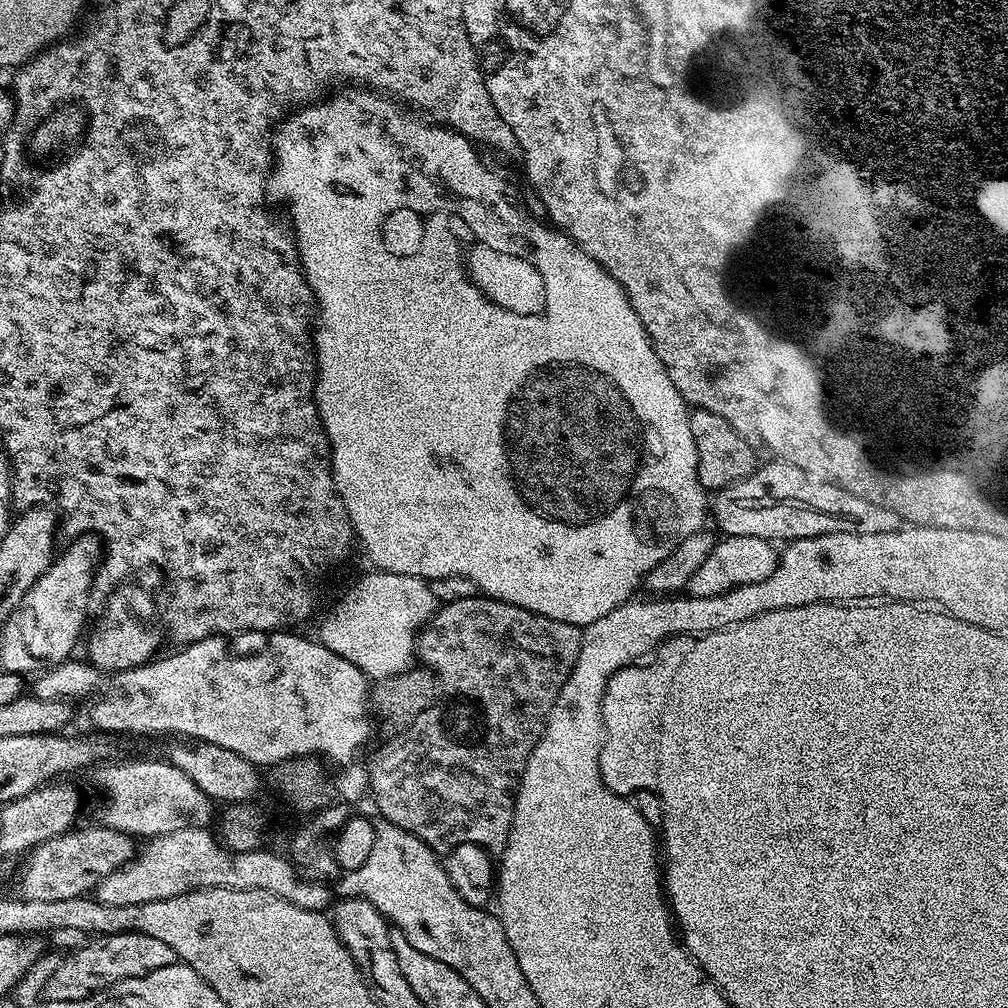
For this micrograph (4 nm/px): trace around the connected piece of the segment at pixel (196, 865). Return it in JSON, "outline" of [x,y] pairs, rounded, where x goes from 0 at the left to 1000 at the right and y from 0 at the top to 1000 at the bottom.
{"outline":[[[209,820],[182,821],[167,825],[164,829],[144,832],[129,855],[105,867],[105,871],[101,871],[99,877],[96,877],[93,882],[93,889],[94,892],[109,899],[129,899],[141,895],[157,895],[161,891],[188,885],[191,881],[227,881],[228,883],[264,883],[268,887],[276,887],[276,891],[293,894],[296,884],[296,878],[294,878],[296,861],[285,848],[282,849],[269,845],[263,839],[234,845],[226,841]]]}

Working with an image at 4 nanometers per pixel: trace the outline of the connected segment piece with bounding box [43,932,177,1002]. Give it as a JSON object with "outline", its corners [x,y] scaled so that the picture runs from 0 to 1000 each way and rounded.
{"outline":[[[118,925],[108,929],[95,929],[88,933],[91,933],[88,937],[73,941],[67,949],[63,948],[59,953],[57,961],[46,974],[43,984],[45,993],[80,992],[92,988],[94,984],[102,984],[104,980],[122,972],[144,968],[161,958],[176,955],[173,942],[169,942],[169,938],[165,938],[165,935],[157,931],[149,931],[149,927]]]}

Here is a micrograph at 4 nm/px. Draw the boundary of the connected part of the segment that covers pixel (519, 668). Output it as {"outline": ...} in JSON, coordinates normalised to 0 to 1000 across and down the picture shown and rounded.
{"outline":[[[471,590],[460,591],[457,595],[448,595],[445,599],[438,598],[425,618],[417,624],[417,629],[413,632],[412,654],[428,666],[435,676],[437,691],[424,704],[415,708],[404,721],[394,725],[397,727],[390,734],[383,735],[370,748],[369,755],[364,755],[363,758],[367,794],[373,797],[373,802],[377,805],[376,809],[380,813],[386,813],[391,819],[395,819],[399,823],[411,827],[419,835],[423,835],[423,839],[427,839],[429,844],[434,847],[443,847],[456,837],[473,837],[485,847],[499,846],[506,831],[508,813],[512,803],[512,786],[516,783],[516,773],[522,764],[522,756],[526,752],[530,740],[536,735],[536,729],[540,727],[546,704],[550,700],[562,673],[565,673],[565,665],[569,665],[569,657],[573,657],[573,649],[577,641],[577,627],[572,620],[554,617],[550,613],[542,613],[538,609],[518,605],[509,599],[489,595],[486,591]]]}

